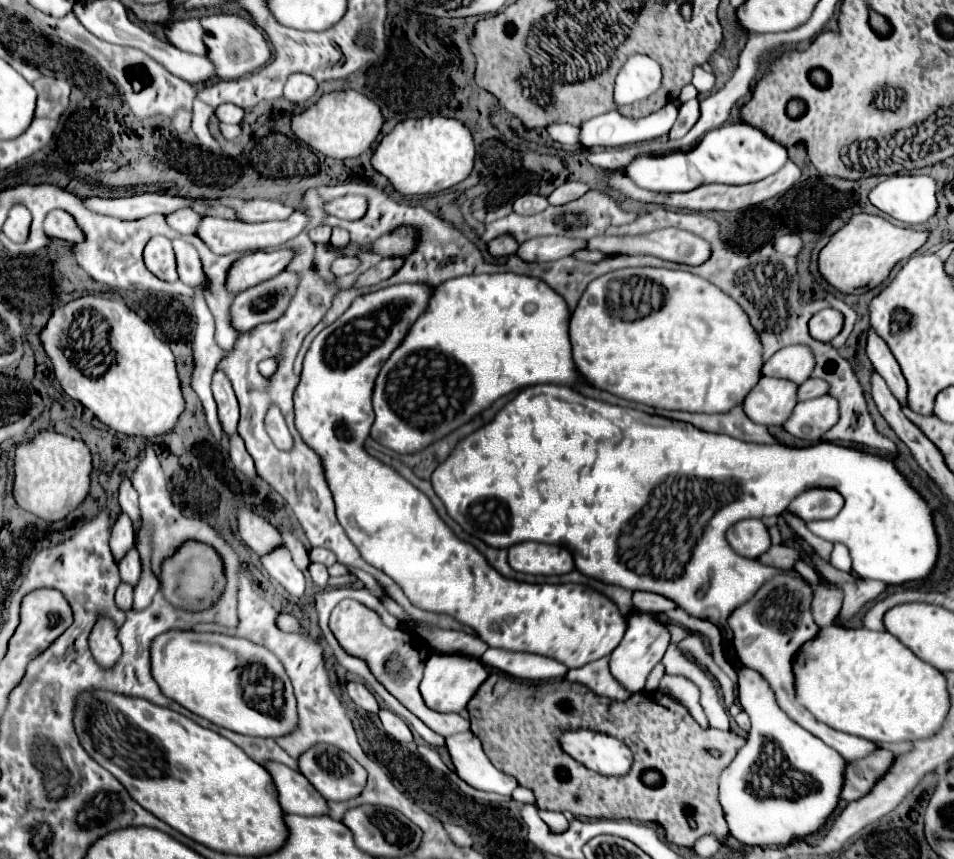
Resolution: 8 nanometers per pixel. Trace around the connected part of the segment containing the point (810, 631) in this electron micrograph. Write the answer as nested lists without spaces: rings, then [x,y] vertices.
[[[788,576],[774,578],[774,582],[768,582],[766,586],[762,586],[762,590],[758,590],[754,600],[746,602],[746,606],[742,606],[742,610],[736,610],[730,616],[730,628],[734,632],[734,648],[736,648],[742,664],[758,670],[770,682],[770,686],[776,694],[778,706],[794,722],[798,722],[802,728],[806,728],[808,732],[818,736],[824,744],[832,746],[846,762],[866,758],[874,750],[878,750],[878,746],[870,740],[864,740],[864,738],[858,738],[852,734],[842,734],[842,732],[818,722],[796,698],[796,680],[794,680],[794,672],[792,672],[794,654],[802,648],[802,644],[806,644],[820,632],[820,628],[814,624],[812,614],[810,614],[810,588],[804,582],[792,580]]]

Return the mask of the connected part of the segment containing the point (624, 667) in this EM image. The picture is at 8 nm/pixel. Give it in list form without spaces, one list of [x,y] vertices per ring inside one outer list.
[[[634,612],[627,622],[626,636],[610,655],[609,668],[630,692],[642,692],[646,676],[662,660],[670,646],[670,630],[650,612]]]

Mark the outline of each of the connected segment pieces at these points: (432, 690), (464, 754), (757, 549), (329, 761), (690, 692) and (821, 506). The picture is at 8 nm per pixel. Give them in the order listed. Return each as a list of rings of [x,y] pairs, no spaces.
[[[432,654],[424,668],[424,678],[420,682],[420,694],[424,704],[434,712],[462,712],[478,686],[488,678],[488,670],[478,658],[458,656],[458,654]]]
[[[464,732],[450,736],[446,738],[446,748],[450,752],[456,774],[476,790],[511,796],[518,786],[514,776],[504,774],[492,766],[476,734]]]
[[[746,518],[732,524],[726,532],[726,542],[744,558],[758,558],[770,548],[768,528],[758,518]]]
[[[312,746],[302,754],[302,758],[298,758],[298,762],[300,762],[300,772],[312,782],[312,786],[324,798],[332,802],[346,802],[360,796],[368,780],[368,772],[350,754],[338,750],[336,746]]]
[[[664,674],[662,680],[660,680],[660,684],[658,684],[658,690],[664,692],[664,694],[668,694],[670,698],[678,700],[680,704],[684,704],[690,710],[690,714],[698,720],[698,724],[702,728],[708,728],[708,720],[706,720],[706,716],[704,716],[704,712],[702,712],[702,708],[698,704],[700,692],[698,692],[698,688],[696,688],[694,682],[690,682],[684,676]]]
[[[814,488],[794,498],[788,510],[800,516],[802,520],[810,522],[810,520],[830,520],[842,510],[842,506],[844,506],[844,498],[836,490]]]

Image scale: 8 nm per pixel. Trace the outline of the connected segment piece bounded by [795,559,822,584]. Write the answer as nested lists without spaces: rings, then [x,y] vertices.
[[[802,559],[796,563],[795,570],[812,584],[819,584],[822,581],[818,573]]]

